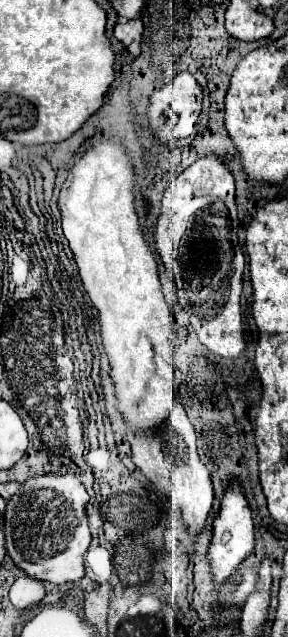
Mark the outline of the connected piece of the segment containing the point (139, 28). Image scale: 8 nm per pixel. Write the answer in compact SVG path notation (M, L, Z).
M123 20L115 26L115 38L127 48L127 52L137 58L139 56L139 46L141 46L141 32L143 32L143 22L141 20Z

